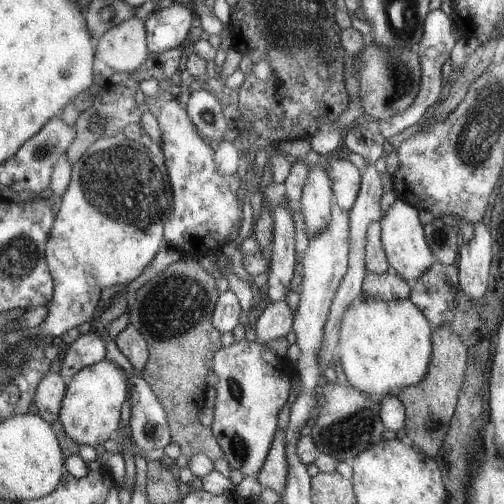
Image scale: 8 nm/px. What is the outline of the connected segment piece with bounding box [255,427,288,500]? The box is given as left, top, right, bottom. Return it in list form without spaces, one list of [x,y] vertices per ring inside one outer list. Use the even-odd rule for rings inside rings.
[[[280,427],[280,430],[276,431],[274,446],[266,462],[260,468],[259,474],[255,476],[262,490],[275,491],[281,500],[284,486],[286,486],[286,476],[288,476],[286,443],[285,429]]]

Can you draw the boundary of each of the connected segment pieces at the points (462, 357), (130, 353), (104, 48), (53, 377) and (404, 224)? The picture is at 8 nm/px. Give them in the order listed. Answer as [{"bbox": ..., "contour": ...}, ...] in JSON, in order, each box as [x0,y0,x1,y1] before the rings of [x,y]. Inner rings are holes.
[{"bbox":[398,323,466,456],"contour":[[[452,323],[442,324],[435,328],[434,354],[428,367],[427,375],[414,386],[398,390],[398,397],[405,406],[406,435],[408,443],[420,448],[426,456],[436,456],[442,446],[444,436],[448,434],[450,418],[456,410],[456,400],[460,394],[460,386],[464,384],[464,368],[466,368],[466,346],[452,330]]]},{"bbox":[116,324,150,373],"contour":[[[128,324],[117,336],[116,342],[137,373],[147,366],[150,358],[150,345],[140,329],[136,328],[134,324]]]},{"bbox":[96,16,149,74],"contour":[[[134,16],[98,40],[96,56],[116,72],[130,74],[143,66],[149,54],[146,21]]]},{"bbox":[36,372,69,424],"contour":[[[62,372],[50,373],[39,386],[36,403],[41,415],[50,424],[61,420],[62,406],[67,396],[69,382]]]},{"bbox":[380,199,435,282],"contour":[[[396,199],[394,204],[380,218],[381,241],[391,271],[398,273],[404,280],[415,282],[434,264],[435,258],[426,242],[424,225],[418,219],[419,209],[404,199]]]}]

